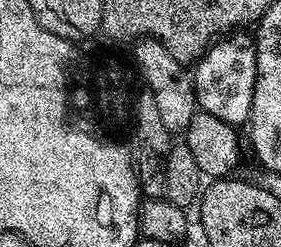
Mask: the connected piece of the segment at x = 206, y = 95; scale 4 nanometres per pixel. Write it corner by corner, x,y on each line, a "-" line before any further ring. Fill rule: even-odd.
232,33
213,43
204,57
194,64
197,108
218,117
218,121
247,124
252,118
257,69
256,41
251,34

